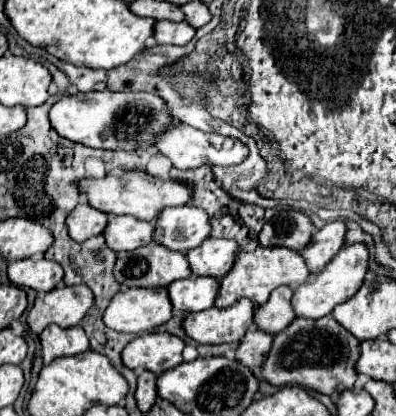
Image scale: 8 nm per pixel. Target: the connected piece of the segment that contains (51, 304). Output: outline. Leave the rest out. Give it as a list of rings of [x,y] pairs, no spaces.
[[[58,285],[54,291],[38,293],[34,307],[28,311],[26,323],[38,335],[46,325],[56,323],[58,327],[80,325],[86,311],[92,307],[94,295],[88,287]]]

